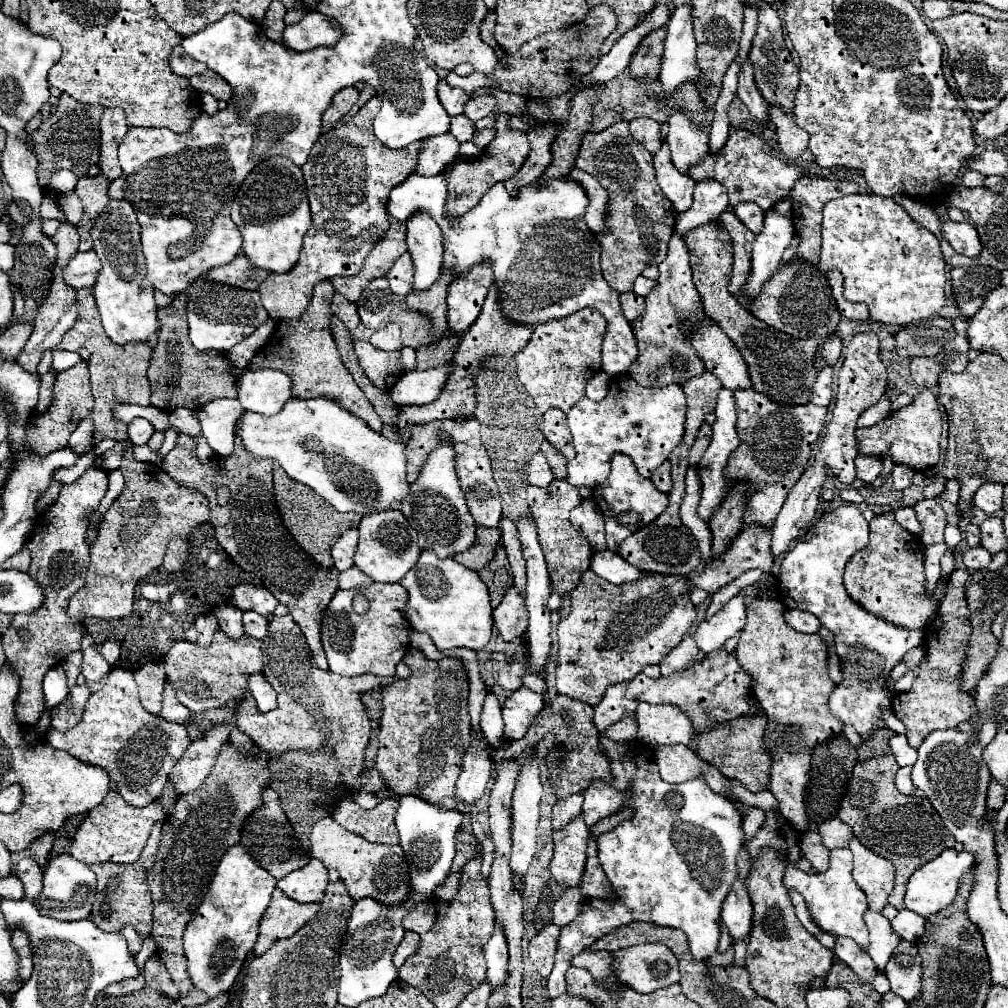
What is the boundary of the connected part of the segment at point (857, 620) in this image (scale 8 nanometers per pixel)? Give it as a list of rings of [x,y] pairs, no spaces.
[[[843,504],[833,512],[823,514],[807,534],[785,554],[779,572],[777,596],[785,608],[809,612],[835,634],[835,648],[841,658],[843,682],[829,696],[829,710],[843,724],[851,724],[857,734],[869,736],[875,732],[881,716],[891,710],[893,692],[883,684],[889,680],[895,664],[922,642],[921,630],[907,630],[875,618],[857,602],[853,602],[843,586],[845,564],[855,552],[869,542],[869,524],[861,510]]]

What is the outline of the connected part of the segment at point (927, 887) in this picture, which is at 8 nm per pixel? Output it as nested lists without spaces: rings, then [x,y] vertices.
[[[945,848],[935,860],[927,862],[925,866],[913,872],[907,884],[904,903],[907,909],[917,912],[923,918],[929,918],[931,914],[935,914],[945,909],[957,896],[957,886],[961,876],[973,866],[975,856],[971,856],[969,852],[957,852],[955,848]]]

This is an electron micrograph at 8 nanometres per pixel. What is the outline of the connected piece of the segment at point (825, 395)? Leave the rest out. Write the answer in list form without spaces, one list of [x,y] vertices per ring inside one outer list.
[[[823,366],[819,370],[817,382],[813,386],[811,402],[817,404],[817,406],[829,406],[831,404],[831,396],[833,396],[833,368],[831,366]]]

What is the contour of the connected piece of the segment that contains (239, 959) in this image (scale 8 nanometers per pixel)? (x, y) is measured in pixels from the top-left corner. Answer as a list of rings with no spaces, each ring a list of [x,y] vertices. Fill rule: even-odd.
[[[239,844],[229,848],[221,858],[211,880],[211,888],[183,934],[187,972],[193,986],[205,992],[209,1000],[225,994],[235,982],[245,956],[251,952],[259,936],[259,920],[271,902],[275,884],[277,880],[257,866]]]

